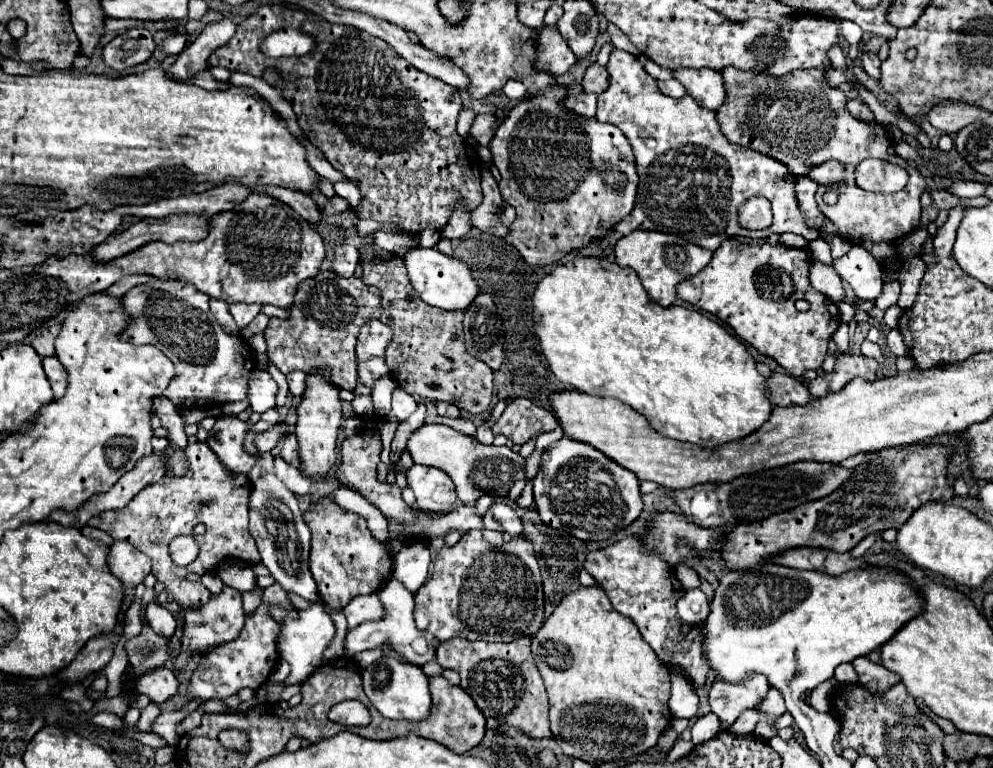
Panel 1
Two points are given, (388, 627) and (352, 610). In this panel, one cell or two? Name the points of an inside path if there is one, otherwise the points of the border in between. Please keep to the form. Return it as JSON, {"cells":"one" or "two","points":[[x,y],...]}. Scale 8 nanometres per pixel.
{"cells":"two","points":[[349,628],[353,629],[354,627],[361,625],[362,623],[370,621],[381,621],[381,618],[384,618],[384,604],[381,604],[379,592]]}

